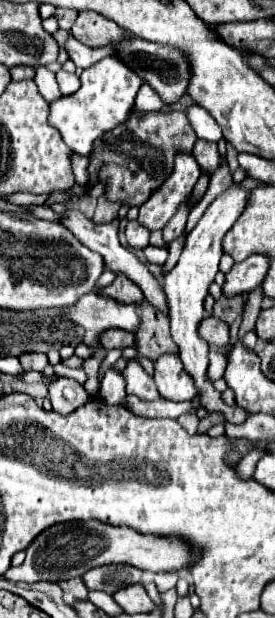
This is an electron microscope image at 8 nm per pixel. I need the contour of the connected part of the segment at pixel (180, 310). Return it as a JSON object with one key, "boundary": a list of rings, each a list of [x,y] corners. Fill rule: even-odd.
{"boundary":[[[231,184],[223,194],[219,194],[211,202],[211,206],[205,210],[205,214],[201,216],[197,226],[187,234],[187,242],[185,242],[185,248],[181,252],[181,258],[179,258],[177,266],[165,276],[165,286],[163,286],[163,290],[167,294],[167,300],[169,300],[171,338],[179,346],[179,358],[181,358],[187,374],[191,374],[191,378],[195,380],[195,386],[199,390],[201,408],[205,408],[207,412],[223,414],[223,420],[231,422],[231,424],[242,423],[247,418],[248,413],[243,408],[239,408],[239,406],[225,404],[223,398],[221,398],[221,392],[217,392],[213,388],[213,384],[209,382],[209,376],[207,376],[207,368],[209,368],[207,352],[209,352],[209,346],[197,334],[197,326],[205,316],[203,300],[207,296],[209,284],[213,282],[213,278],[215,278],[215,274],[219,270],[217,266],[219,266],[219,260],[223,256],[221,240],[231,230],[231,226],[237,222],[237,218],[243,214],[247,202],[249,202],[249,190],[243,190],[237,184]]]}

